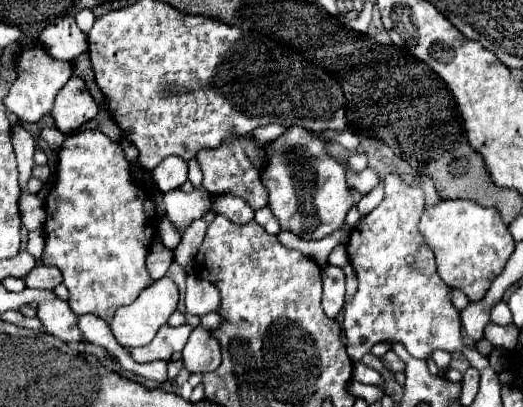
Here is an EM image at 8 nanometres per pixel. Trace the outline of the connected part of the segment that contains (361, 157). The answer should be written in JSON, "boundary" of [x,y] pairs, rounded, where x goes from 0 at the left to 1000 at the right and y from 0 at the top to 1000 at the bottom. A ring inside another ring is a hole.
{"boundary":[[[669,376],[669,386],[665,386],[665,410],[669,415],[677,415],[677,420],[692,420],[696,410],[704,410],[704,381],[696,381],[696,376]]]}

